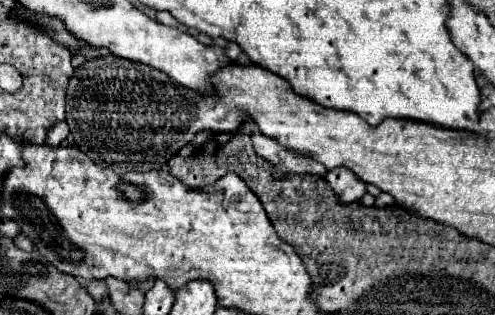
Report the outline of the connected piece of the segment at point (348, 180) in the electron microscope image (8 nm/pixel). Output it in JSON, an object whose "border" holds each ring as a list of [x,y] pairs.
{"border":[[[334,168],[326,174],[326,180],[330,182],[332,190],[336,192],[338,200],[342,204],[358,202],[366,194],[366,184],[360,182],[348,168]]]}

